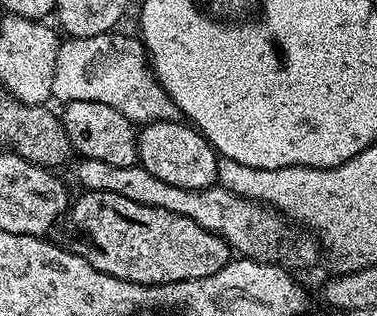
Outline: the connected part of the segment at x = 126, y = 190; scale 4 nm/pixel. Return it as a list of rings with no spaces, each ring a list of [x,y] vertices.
[[[79,158],[70,168],[71,176],[80,184],[80,189],[121,194],[121,198],[133,198],[133,202],[157,206],[173,214],[193,218],[193,222],[197,222],[202,228],[222,236],[240,257],[260,260],[266,264],[282,264],[288,270],[296,270],[295,268],[309,267],[318,256],[321,256],[320,245],[306,231],[289,226],[288,221],[276,209],[268,208],[258,200],[239,196],[235,192],[230,192],[228,188],[212,186],[201,190],[185,190],[181,186],[169,186],[169,182],[153,178],[149,170],[140,168],[138,164],[109,166],[109,162]]]

